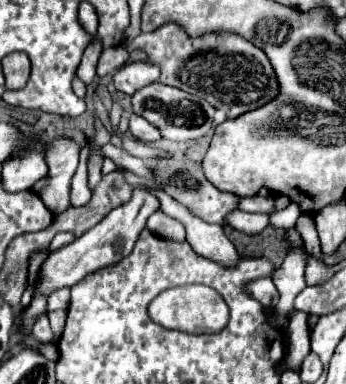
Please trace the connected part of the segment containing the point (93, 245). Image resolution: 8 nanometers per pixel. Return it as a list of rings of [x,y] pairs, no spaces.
[[[136,186],[132,190],[130,202],[114,208],[102,222],[98,222],[96,226],[72,243],[62,246],[60,250],[50,252],[50,256],[46,258],[46,262],[42,264],[42,270],[40,270],[40,282],[36,286],[36,294],[52,294],[64,286],[70,288],[82,276],[86,276],[86,272],[94,272],[94,268],[110,266],[110,264],[126,258],[132,252],[134,242],[138,240],[138,234],[144,230],[146,218],[152,212],[156,212],[158,208],[160,208],[160,200],[150,190]]]

